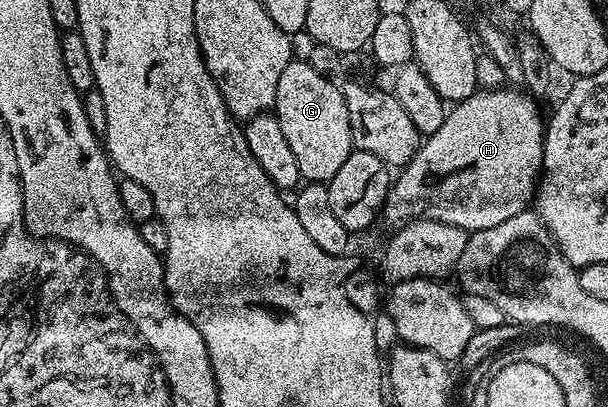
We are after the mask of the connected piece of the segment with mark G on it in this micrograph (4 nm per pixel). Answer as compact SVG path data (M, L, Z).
M291 61L287 68L283 68L283 76L279 76L273 110L279 120L279 128L283 128L283 136L287 136L291 152L295 152L302 179L328 184L354 149L351 120L347 120L347 104L340 85L324 78L309 62Z

